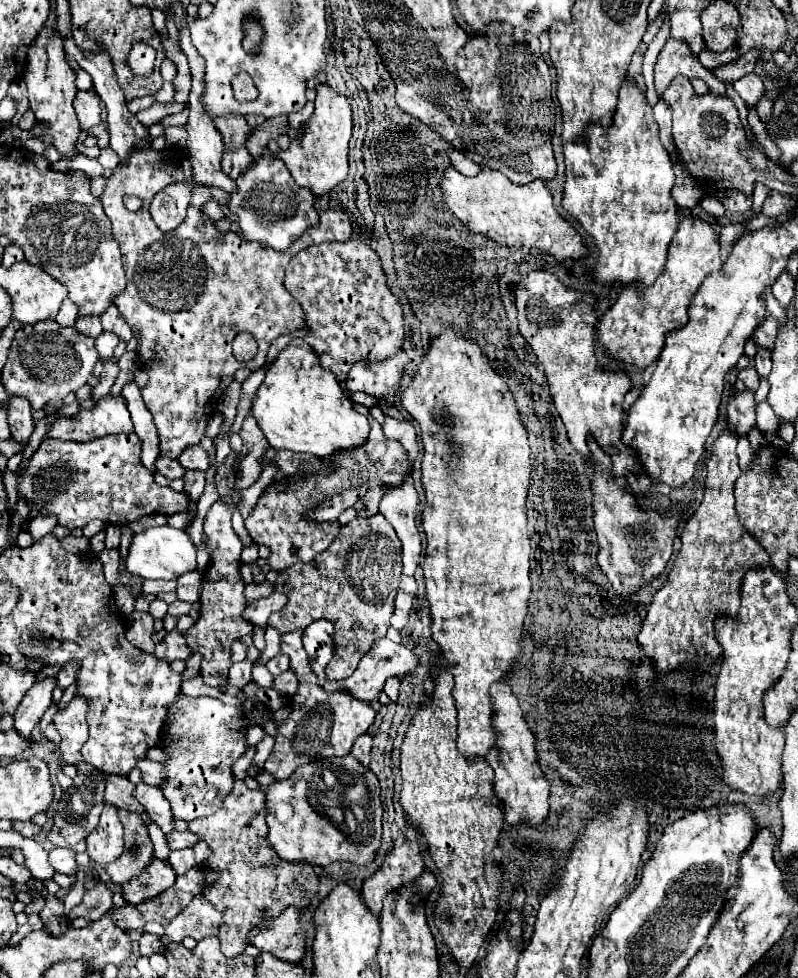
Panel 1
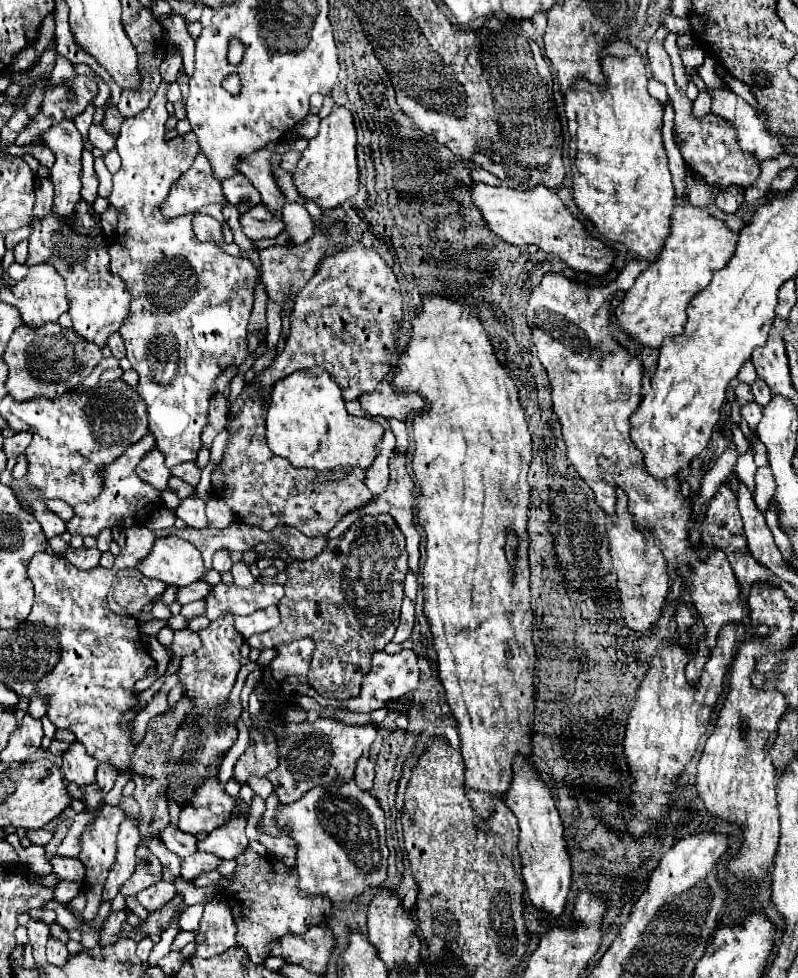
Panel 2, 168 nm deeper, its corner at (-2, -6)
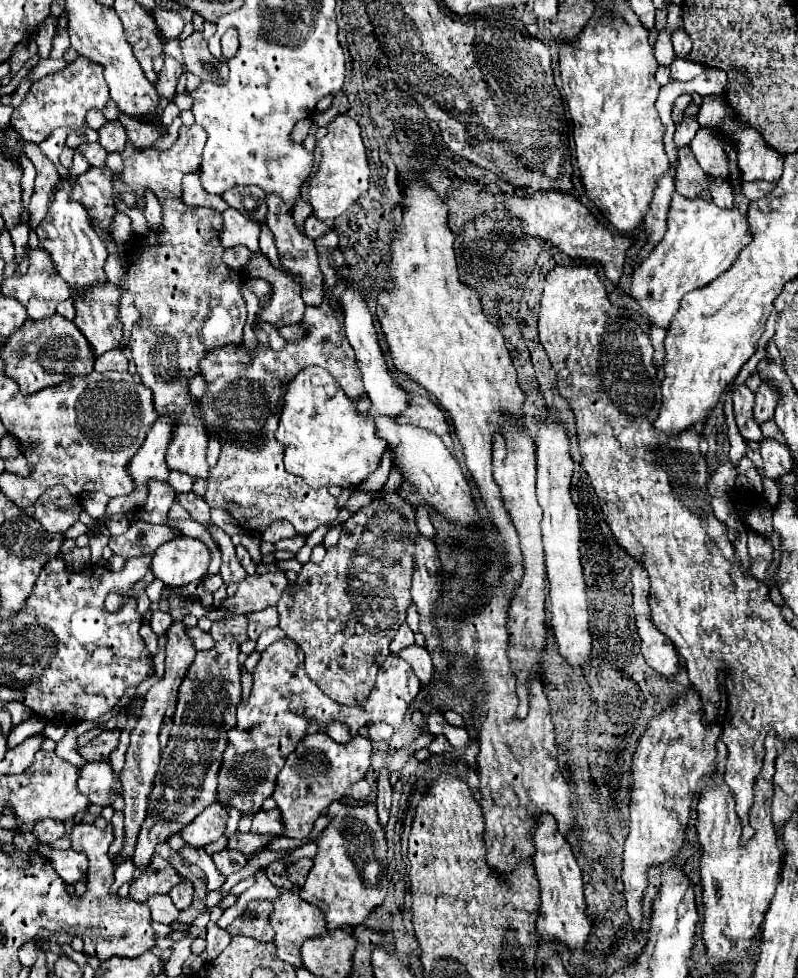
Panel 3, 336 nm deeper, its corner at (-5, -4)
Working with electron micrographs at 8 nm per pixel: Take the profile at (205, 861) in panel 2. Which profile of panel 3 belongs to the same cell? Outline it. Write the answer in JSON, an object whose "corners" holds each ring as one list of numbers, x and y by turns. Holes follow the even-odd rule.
{"corners":[[229,849,219,851,217,853,217,861,215,861,219,873,223,873,225,877,231,875,231,873,235,873,235,871,239,871,241,867,245,867,245,863,247,863,247,857,243,853,229,851]]}

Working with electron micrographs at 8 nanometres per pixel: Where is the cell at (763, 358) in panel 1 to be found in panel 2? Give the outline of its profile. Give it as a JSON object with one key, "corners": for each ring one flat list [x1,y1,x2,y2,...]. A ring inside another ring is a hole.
{"corners":[[756,379,754,385,752,385,752,393,754,393,754,399,760,407,766,407,766,403,772,399,770,397,770,391,766,391,766,383,762,383,762,379]]}

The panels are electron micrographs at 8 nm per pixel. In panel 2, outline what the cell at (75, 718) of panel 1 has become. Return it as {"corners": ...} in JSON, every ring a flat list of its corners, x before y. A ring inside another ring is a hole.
{"corners":[[72,743,70,749,62,755,62,773,66,781,74,783,76,787,86,787,96,783,96,765,98,761,86,753,82,743]]}

